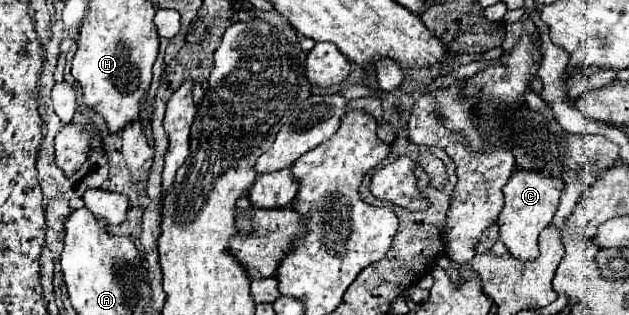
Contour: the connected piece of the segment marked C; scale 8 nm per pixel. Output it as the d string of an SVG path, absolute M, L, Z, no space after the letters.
M515 170L511 178L507 180L503 194L505 194L505 208L499 214L499 238L505 242L507 250L521 260L533 260L539 256L537 250L537 236L539 232L551 224L557 206L559 206L559 196L563 190L563 180L549 176L545 172L537 170Z

